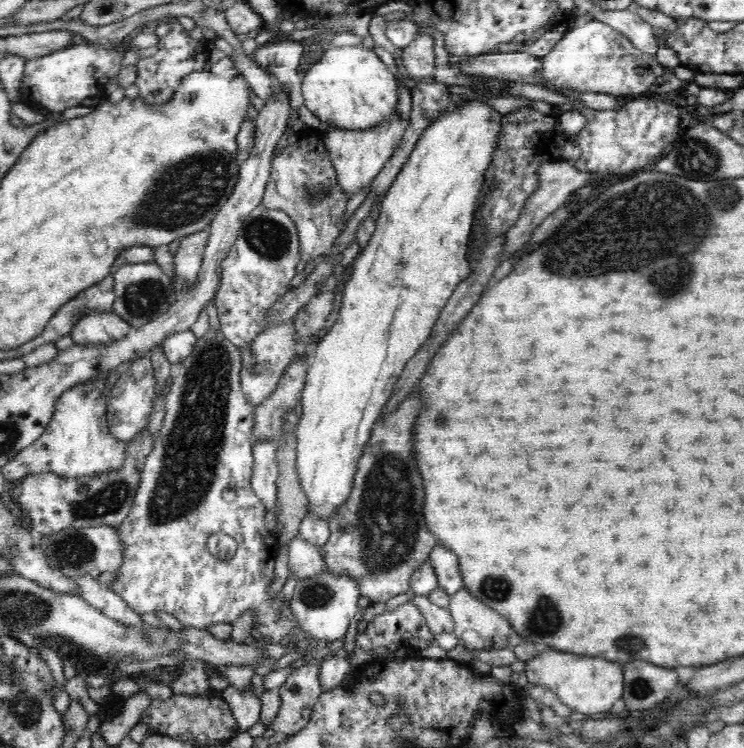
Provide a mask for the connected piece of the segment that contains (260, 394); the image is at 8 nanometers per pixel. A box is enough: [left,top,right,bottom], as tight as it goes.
[240,322,300,406]

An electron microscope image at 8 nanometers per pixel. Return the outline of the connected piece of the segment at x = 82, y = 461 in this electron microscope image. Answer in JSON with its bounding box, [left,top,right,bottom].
[2,382,128,482]

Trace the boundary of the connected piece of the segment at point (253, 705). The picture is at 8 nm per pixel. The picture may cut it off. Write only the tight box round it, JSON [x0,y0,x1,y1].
[220,686,264,732]

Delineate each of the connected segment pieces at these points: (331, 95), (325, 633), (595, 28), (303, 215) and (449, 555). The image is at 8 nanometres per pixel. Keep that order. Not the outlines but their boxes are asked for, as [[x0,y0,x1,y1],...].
[[302,46,398,130],[290,568,362,642],[540,22,666,98],[264,130,350,266],[430,542,464,596]]

